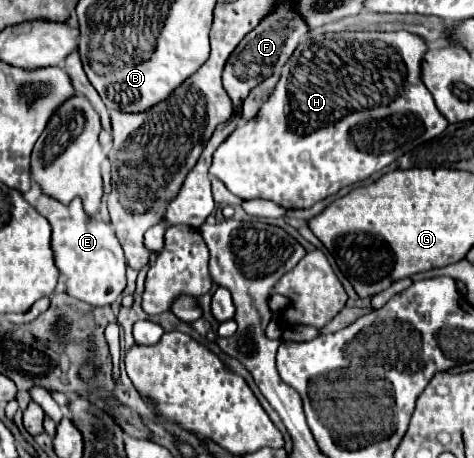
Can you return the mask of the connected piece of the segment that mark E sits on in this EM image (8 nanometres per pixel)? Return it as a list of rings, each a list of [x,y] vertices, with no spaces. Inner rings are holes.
[[[41,195],[37,211],[47,217],[53,227],[51,247],[57,269],[67,277],[67,293],[93,307],[113,305],[125,289],[125,257],[111,227],[101,219],[87,217],[79,199],[73,199],[65,207],[59,201]]]

